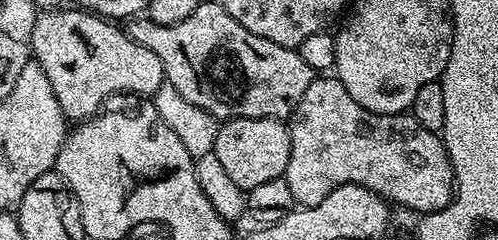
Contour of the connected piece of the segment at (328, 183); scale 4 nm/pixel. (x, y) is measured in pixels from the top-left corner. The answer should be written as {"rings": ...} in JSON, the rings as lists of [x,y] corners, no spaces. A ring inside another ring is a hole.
{"rings":[[[324,74],[312,79],[306,94],[302,94],[302,102],[298,102],[296,111],[290,117],[288,133],[290,162],[282,179],[290,186],[290,194],[294,194],[297,205],[306,208],[314,206],[322,202],[330,190],[343,184],[362,186],[388,201],[389,205],[401,204],[415,214],[437,212],[448,207],[452,201],[452,163],[443,139],[437,133],[426,130],[426,126],[422,126],[422,122],[415,120],[411,114],[378,114],[358,106],[358,102],[346,94],[346,86],[342,86],[335,75]]]}

